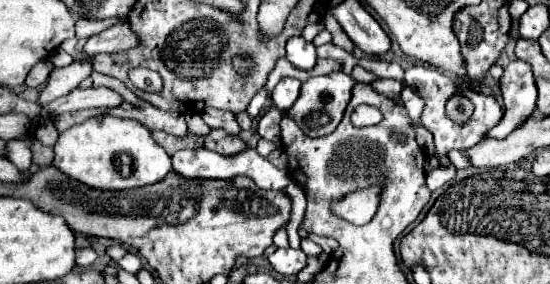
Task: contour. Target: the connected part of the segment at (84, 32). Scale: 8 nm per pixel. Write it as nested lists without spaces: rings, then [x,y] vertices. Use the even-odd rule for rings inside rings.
[[[79,19],[77,21],[77,39],[89,39],[89,37],[101,33],[103,29],[111,27],[113,23],[117,23],[117,19],[111,19],[111,21],[85,21],[85,19]]]

